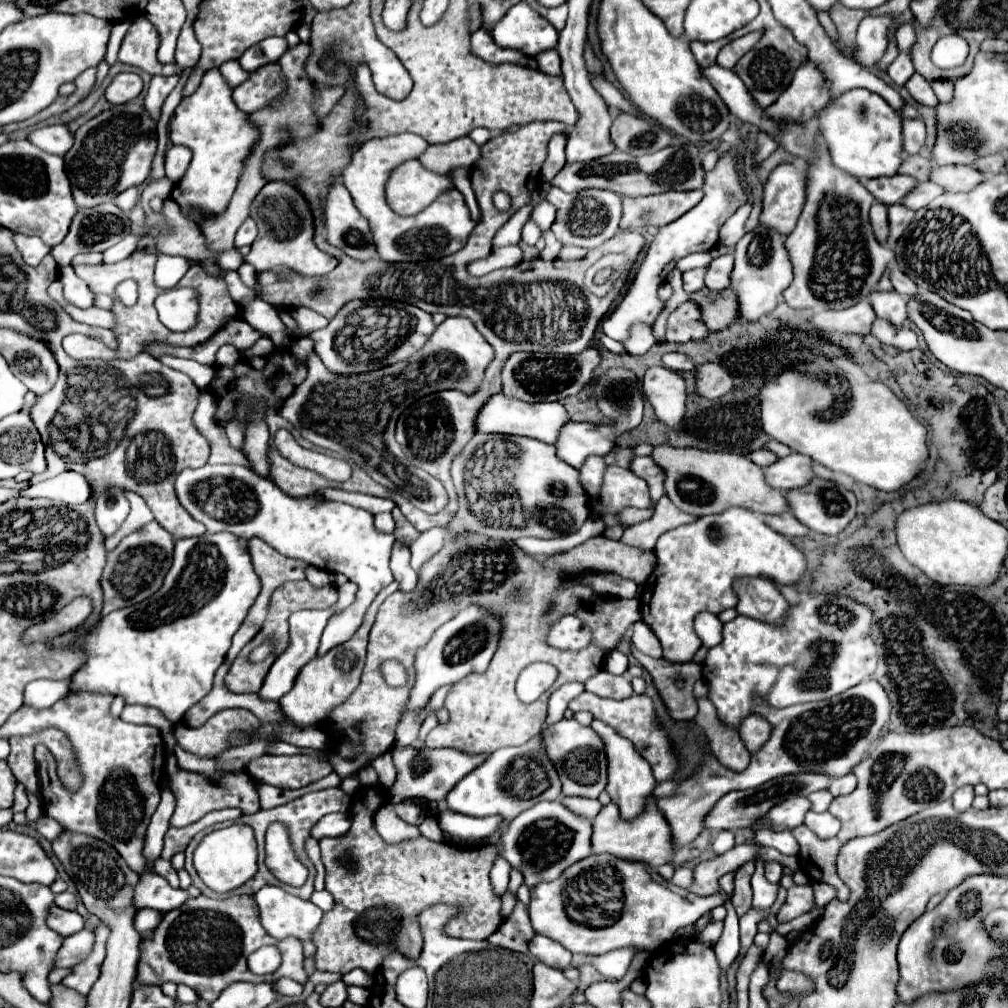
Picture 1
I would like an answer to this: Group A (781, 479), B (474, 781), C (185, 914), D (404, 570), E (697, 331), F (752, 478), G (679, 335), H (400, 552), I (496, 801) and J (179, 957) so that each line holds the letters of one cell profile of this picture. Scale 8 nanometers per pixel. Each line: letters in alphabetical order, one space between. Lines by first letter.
A
B I
C J
D H
E G
F

